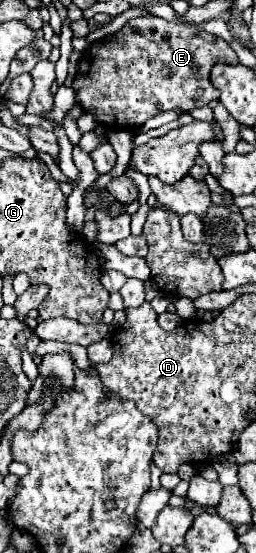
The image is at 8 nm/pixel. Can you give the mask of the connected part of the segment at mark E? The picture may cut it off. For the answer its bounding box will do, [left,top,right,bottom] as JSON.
[73,16,239,130]

